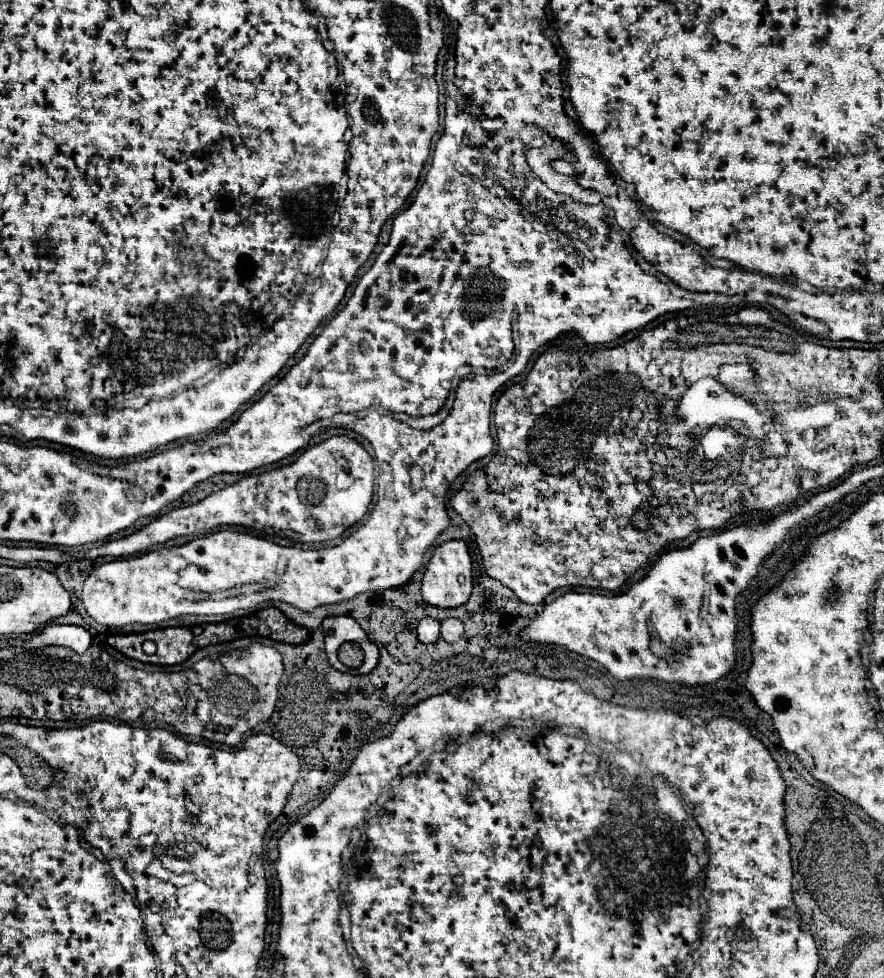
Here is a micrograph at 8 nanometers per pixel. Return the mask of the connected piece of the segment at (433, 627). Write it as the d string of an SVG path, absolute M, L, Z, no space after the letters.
M423 618L417 624L417 638L423 644L433 644L439 638L439 622L433 618Z

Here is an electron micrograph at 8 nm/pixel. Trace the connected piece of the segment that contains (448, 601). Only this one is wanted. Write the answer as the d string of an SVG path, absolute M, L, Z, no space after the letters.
M449 540L449 542L443 542L441 546L437 546L425 568L425 574L423 574L423 582L421 582L423 600L427 604L439 606L439 608L457 608L465 600L469 600L471 588L473 588L471 556L469 556L467 544L463 540Z

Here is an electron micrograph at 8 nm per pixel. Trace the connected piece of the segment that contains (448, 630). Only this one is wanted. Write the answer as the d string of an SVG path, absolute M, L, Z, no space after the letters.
M447 618L441 622L441 638L447 642L455 642L463 636L463 626L461 620L457 618Z

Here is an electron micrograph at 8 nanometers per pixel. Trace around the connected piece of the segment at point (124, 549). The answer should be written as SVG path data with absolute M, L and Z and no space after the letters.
M333 436L311 446L285 468L245 476L197 504L169 510L135 534L89 550L87 558L131 556L145 552L151 544L161 544L177 536L205 536L219 526L245 526L261 534L293 532L301 542L333 540L367 514L373 496L373 470L373 458L359 442L347 436Z

